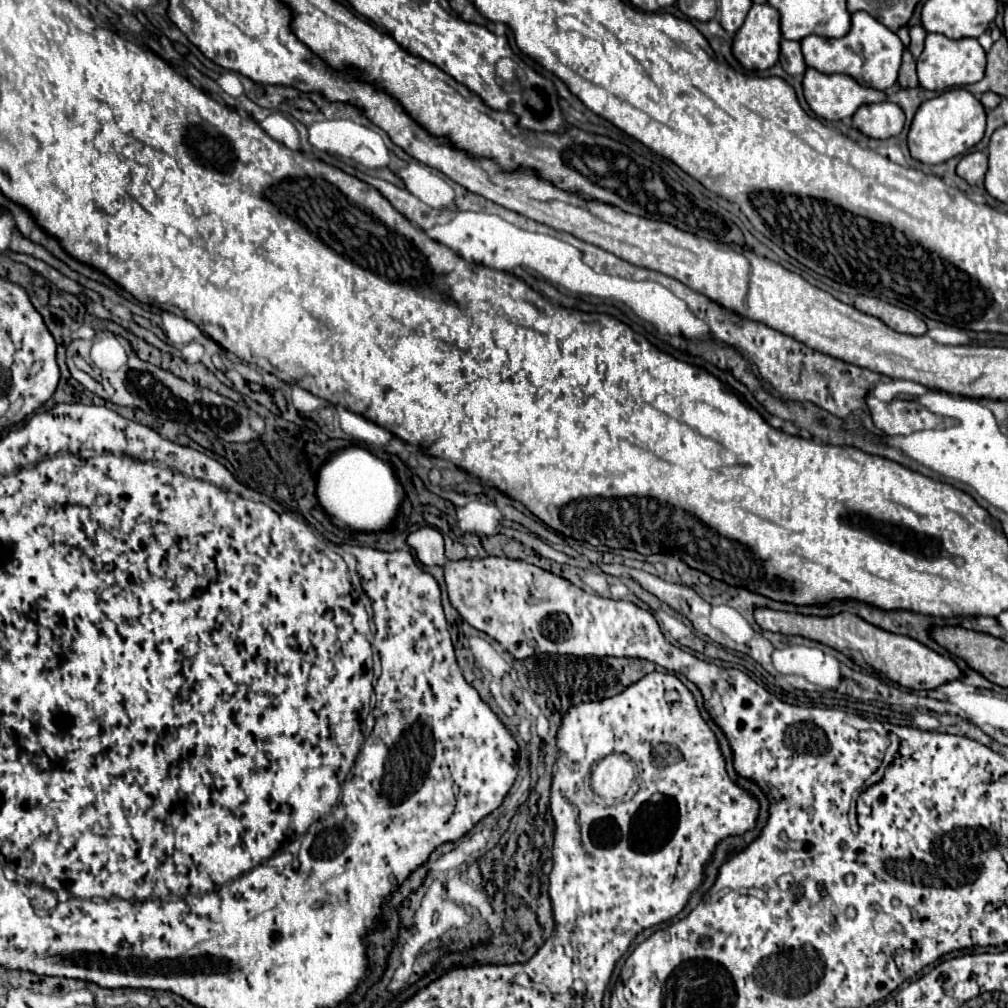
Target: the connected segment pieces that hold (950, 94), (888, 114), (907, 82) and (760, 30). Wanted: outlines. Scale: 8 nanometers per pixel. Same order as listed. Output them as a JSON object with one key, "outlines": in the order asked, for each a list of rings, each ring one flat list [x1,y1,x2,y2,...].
{"outlines":[[[950,89,918,107,908,131,908,149,912,159,926,165,938,165,972,149,984,137,984,129,986,113,982,103,966,89]],[[890,101,862,105,852,117,852,127,872,139,896,137,904,127,904,111]],[[904,51,902,57,902,67,900,67,900,75,898,75,898,83,902,87,918,87,918,77,916,77,916,61,910,55,910,51]],[[752,5,732,41,732,55,748,71,770,69,780,55,780,13,768,5]]]}

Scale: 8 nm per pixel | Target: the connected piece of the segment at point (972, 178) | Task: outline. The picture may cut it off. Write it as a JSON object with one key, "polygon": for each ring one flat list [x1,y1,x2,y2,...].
{"polygon":[[972,151,960,159,960,163,956,167,956,175,974,187,982,187,986,169,988,169,988,157,980,151]]}

